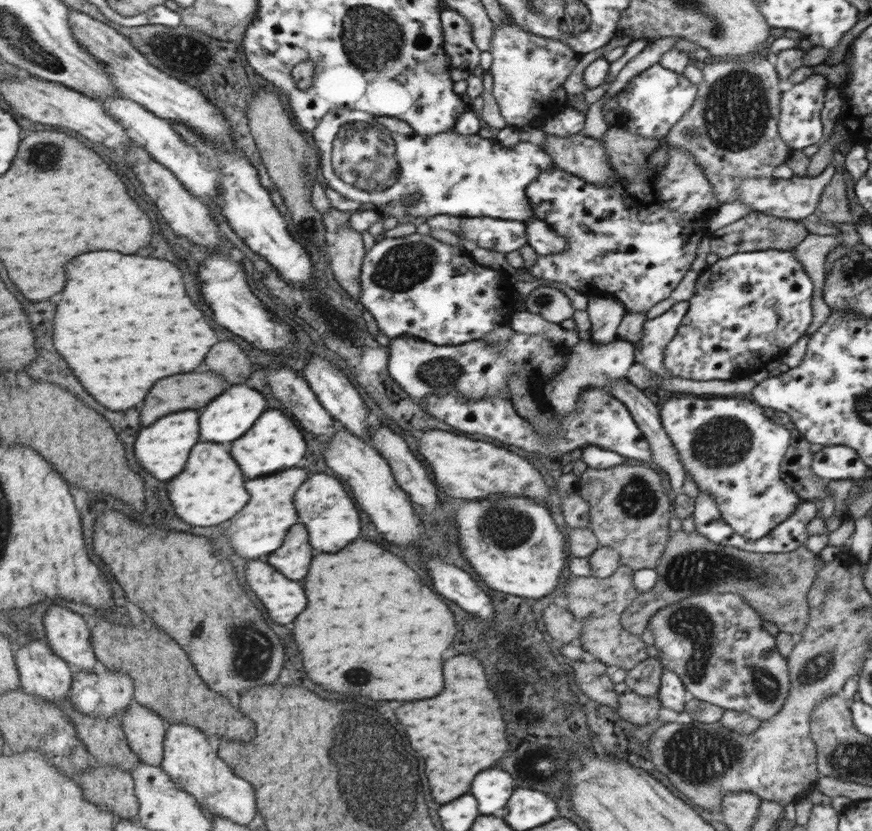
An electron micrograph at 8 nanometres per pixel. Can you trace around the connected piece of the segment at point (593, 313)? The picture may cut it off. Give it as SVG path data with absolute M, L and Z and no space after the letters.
M606 293L589 296L586 312L592 323L590 333L596 343L610 344L619 339L618 328L627 310L618 298Z

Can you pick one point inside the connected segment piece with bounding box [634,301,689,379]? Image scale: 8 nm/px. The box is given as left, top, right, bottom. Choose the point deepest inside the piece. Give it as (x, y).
(657, 332)

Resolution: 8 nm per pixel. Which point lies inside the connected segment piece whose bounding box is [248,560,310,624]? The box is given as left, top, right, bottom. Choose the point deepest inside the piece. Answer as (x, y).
(286, 599)

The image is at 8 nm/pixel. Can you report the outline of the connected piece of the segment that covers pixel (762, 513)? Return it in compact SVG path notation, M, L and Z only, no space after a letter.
M666 395L664 402L659 406L659 415L664 431L677 450L685 473L692 475L700 491L708 491L716 497L722 519L736 531L736 534L748 540L760 540L770 531L777 530L781 522L788 519L802 503L803 499L780 476L782 456L790 444L790 432L784 426L768 420L762 412L762 406L753 400L704 400L699 396L686 396L680 400L676 396Z

